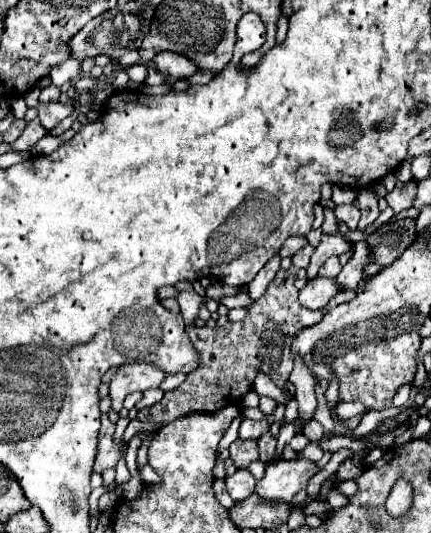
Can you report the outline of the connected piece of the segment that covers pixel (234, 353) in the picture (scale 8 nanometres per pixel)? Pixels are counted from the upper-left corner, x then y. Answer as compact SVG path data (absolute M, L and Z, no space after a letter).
M279 271L275 279L269 283L267 291L249 307L249 313L243 321L229 321L223 327L186 326L189 338L200 355L200 363L195 371L187 375L187 379L173 391L165 393L161 405L153 405L151 417L145 421L153 423L169 423L177 417L197 413L197 411L217 411L227 403L241 403L241 397L251 389L255 373L265 371L271 375L271 381L287 391L289 373L293 369L291 363L291 339L303 327L315 325L321 321L323 311L311 311L303 307L297 299L297 289L293 285L293 273Z

